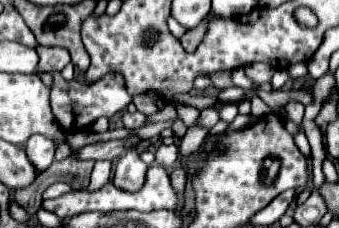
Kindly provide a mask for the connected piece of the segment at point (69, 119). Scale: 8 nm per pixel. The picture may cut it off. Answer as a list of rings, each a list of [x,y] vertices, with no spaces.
[[[54,73],[54,87],[50,91],[50,101],[52,101],[52,113],[60,129],[70,133],[90,127],[98,117],[112,117],[114,113],[122,111],[132,101],[132,97],[124,89],[124,77],[118,73],[108,73],[94,85],[80,81],[64,81],[60,73]]]

